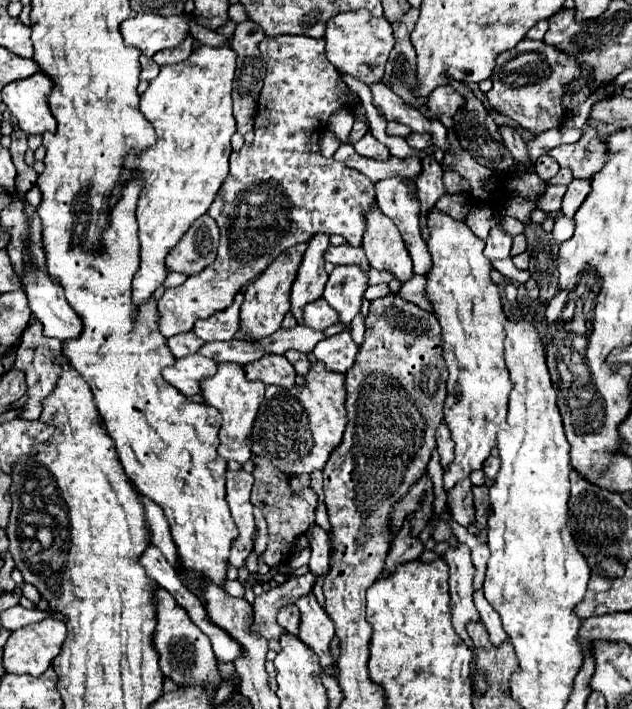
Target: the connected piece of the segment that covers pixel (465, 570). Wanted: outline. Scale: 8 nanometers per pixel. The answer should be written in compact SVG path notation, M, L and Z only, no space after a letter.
M459 544L457 548L449 548L445 552L443 560L449 564L449 586L451 586L451 590L449 590L449 594L451 594L449 606L451 606L453 628L463 638L463 642L473 650L473 654L475 654L475 648L471 646L471 640L469 640L467 628L465 628L469 622L479 622L479 612L473 606L473 574L475 574L475 568L473 568L473 562L471 562L471 552L469 552L469 548L465 544Z

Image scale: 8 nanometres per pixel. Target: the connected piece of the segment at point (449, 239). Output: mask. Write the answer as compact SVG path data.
M437 208L429 214L429 252L433 256L433 268L427 274L427 294L433 304L433 312L443 328L443 358L447 362L447 400L445 400L445 422L451 428L455 442L455 458L443 474L443 488L451 490L459 480L469 478L473 470L479 470L489 458L491 448L497 444L497 432L507 424L507 400L511 392L509 370L503 360L503 340L505 340L505 322L501 296L497 286L489 280L491 262L483 256L485 242L477 238L465 222L457 222L447 214L441 214Z

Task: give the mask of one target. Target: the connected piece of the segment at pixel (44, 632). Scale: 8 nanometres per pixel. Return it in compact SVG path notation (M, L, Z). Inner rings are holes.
M45 618L39 624L31 624L31 626L23 626L15 632L11 632L5 648L3 648L3 666L7 672L11 674L31 674L35 678L39 678L53 662L53 658L59 654L61 644L65 640L67 628L63 620L57 618Z

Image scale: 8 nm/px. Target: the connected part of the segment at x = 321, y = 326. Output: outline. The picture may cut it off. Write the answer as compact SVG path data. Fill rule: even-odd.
M319 298L305 306L305 326L313 330L325 330L327 326L333 326L339 322L339 314L327 304L327 300Z

